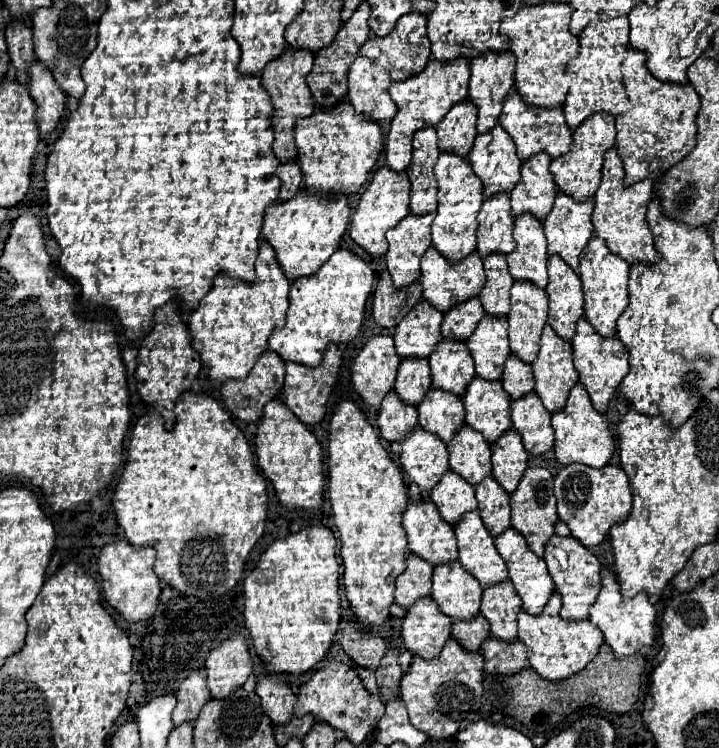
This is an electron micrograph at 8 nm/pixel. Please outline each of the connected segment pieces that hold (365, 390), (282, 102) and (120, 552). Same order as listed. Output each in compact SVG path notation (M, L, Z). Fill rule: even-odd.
M384 334L372 336L352 364L352 384L354 384L354 390L360 394L360 398L366 406L372 406L372 408L380 410L380 404L382 404L384 396L388 392L392 392L392 388L394 388L398 366L400 366L400 356L394 350L392 336L384 336Z
M286 48L284 54L280 58L276 58L276 62L268 64L262 70L262 86L270 94L272 106L276 110L276 116L278 118L290 116L294 120L300 120L300 118L306 118L306 116L312 116L314 114L316 106L314 106L310 88L306 84L306 76L312 70L312 64L314 64L314 54L312 52L308 52L308 50L296 50L294 52L290 48Z
M116 540L114 544L108 544L102 548L100 560L98 560L98 572L102 578L102 590L106 602L118 610L118 614L126 622L142 622L150 620L158 608L160 598L160 578L154 574L152 564L156 560L154 548L132 548L126 540Z

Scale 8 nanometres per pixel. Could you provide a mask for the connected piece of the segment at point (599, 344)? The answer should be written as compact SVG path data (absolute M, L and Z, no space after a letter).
M586 318L578 320L578 328L576 328L576 336L572 342L572 350L574 350L574 368L580 374L580 382L584 384L586 392L590 394L590 400L594 404L594 408L604 414L608 410L608 402L614 394L614 390L618 388L618 384L622 382L622 378L628 374L630 366L628 366L628 354L626 348L622 348L618 338L600 338L592 324Z

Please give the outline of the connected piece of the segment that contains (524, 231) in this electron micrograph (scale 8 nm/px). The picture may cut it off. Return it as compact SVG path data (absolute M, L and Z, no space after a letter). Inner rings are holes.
M522 214L514 222L516 250L506 258L510 276L516 282L532 282L538 288L546 288L548 254L546 236L542 224L530 214Z

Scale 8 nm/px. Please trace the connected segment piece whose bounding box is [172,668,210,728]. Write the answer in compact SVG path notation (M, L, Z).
M206 670L192 672L188 680L178 690L178 704L172 712L174 728L184 722L194 722L202 710L202 706L210 700L210 690L206 686Z

